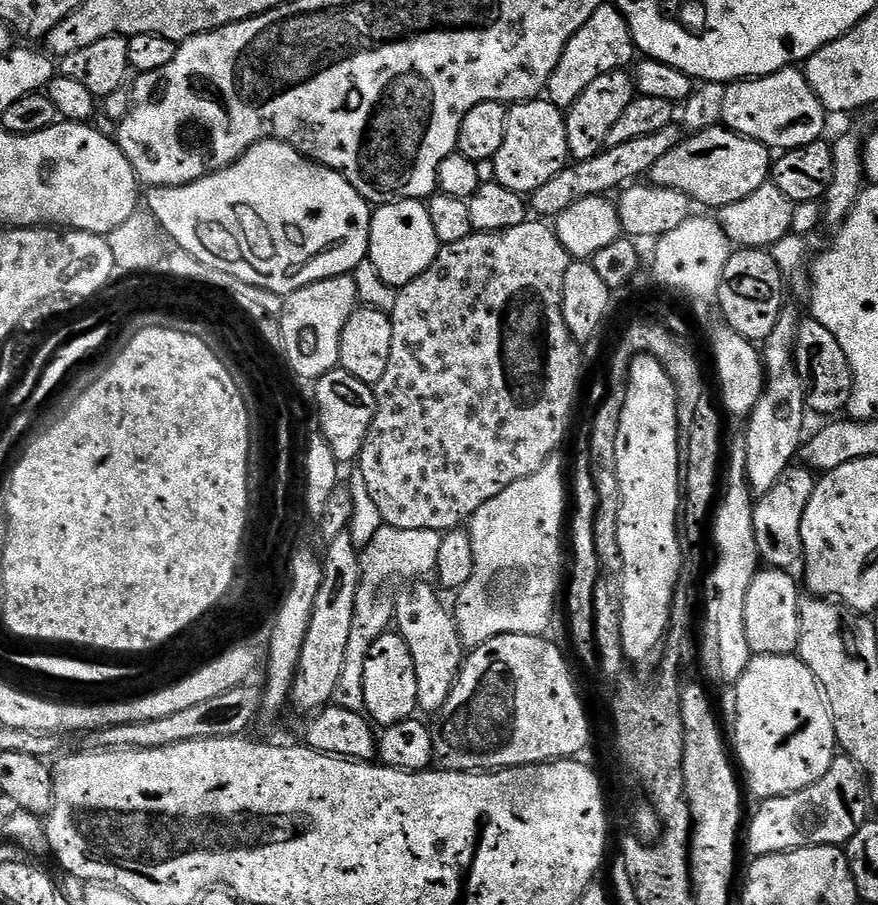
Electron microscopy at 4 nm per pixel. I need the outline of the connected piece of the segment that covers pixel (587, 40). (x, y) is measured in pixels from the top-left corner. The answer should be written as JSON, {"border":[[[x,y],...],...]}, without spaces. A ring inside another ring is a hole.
{"border":[[[605,2],[590,14],[590,18],[586,18],[586,26],[566,42],[566,50],[562,50],[562,58],[558,58],[558,66],[554,66],[554,74],[550,74],[548,79],[546,98],[562,110],[570,109],[578,98],[582,98],[582,90],[586,90],[586,86],[602,78],[602,74],[627,69],[637,56],[638,49],[632,41],[626,18],[615,3]]]}

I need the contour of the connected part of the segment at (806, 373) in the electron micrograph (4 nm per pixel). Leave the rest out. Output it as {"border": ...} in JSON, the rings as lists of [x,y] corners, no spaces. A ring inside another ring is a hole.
{"border":[[[811,318],[801,319],[796,331],[796,369],[802,378],[804,403],[820,418],[832,418],[847,409],[852,397],[852,371],[846,362],[846,353],[838,346],[838,338],[822,326],[822,322]]]}

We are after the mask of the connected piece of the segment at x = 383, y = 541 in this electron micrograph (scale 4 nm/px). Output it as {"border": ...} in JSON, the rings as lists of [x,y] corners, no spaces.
{"border":[[[383,526],[371,539],[370,544],[360,552],[359,586],[355,595],[353,629],[350,630],[349,645],[346,646],[345,665],[342,678],[335,688],[333,703],[342,709],[363,711],[365,702],[365,662],[370,647],[395,621],[393,601],[382,596],[386,584],[395,576],[405,576],[408,582],[417,578],[428,578],[435,573],[441,533],[434,530],[398,530]]]}

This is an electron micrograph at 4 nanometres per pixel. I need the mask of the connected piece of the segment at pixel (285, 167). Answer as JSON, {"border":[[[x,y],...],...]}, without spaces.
{"border":[[[263,140],[257,144],[251,144],[239,158],[230,166],[222,170],[212,172],[201,180],[195,180],[182,186],[173,188],[149,187],[146,192],[147,211],[160,223],[163,235],[176,243],[179,251],[198,258],[198,262],[206,262],[206,266],[214,266],[214,270],[223,270],[225,274],[234,274],[234,278],[242,278],[242,282],[250,282],[250,286],[258,286],[262,290],[270,290],[283,298],[288,293],[298,290],[307,284],[313,284],[326,278],[346,276],[356,271],[356,267],[363,262],[368,255],[368,239],[370,238],[370,226],[372,225],[373,209],[368,201],[364,200],[350,186],[348,179],[334,170],[330,170],[324,164],[318,164],[283,140]]]}

